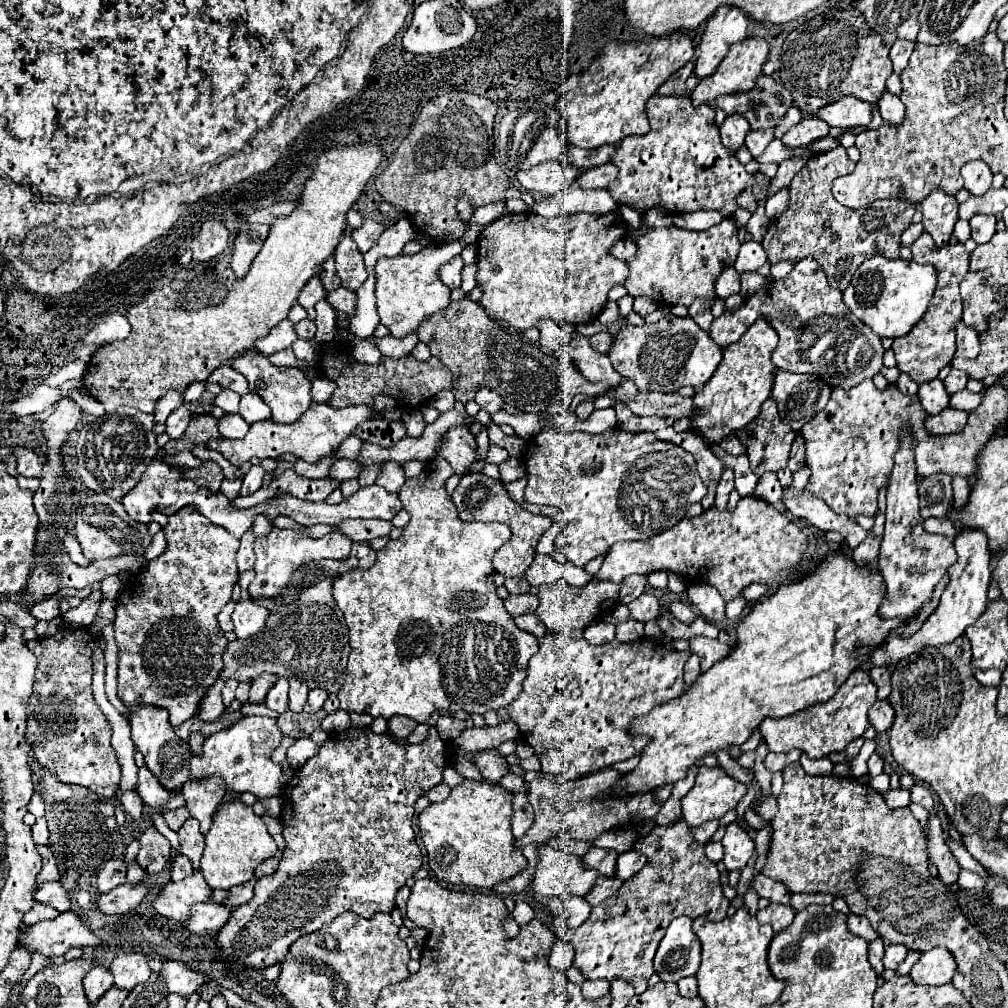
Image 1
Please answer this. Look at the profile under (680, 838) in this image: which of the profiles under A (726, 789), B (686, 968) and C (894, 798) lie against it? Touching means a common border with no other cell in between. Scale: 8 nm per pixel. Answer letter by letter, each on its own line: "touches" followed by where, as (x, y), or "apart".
A: touches (686, 822)
B: touches (664, 935)
C: apart

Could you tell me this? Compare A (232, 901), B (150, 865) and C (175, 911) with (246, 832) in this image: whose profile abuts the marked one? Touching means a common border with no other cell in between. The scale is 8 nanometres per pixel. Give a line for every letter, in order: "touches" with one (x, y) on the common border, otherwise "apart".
A: touches (240, 884)
B: apart
C: touches (205, 880)

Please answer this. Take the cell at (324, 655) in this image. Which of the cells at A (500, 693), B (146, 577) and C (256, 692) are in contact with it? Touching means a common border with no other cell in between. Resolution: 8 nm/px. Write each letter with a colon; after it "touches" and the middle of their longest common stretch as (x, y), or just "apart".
A: touches (347, 635)
B: touches (221, 660)
C: touches (264, 673)

